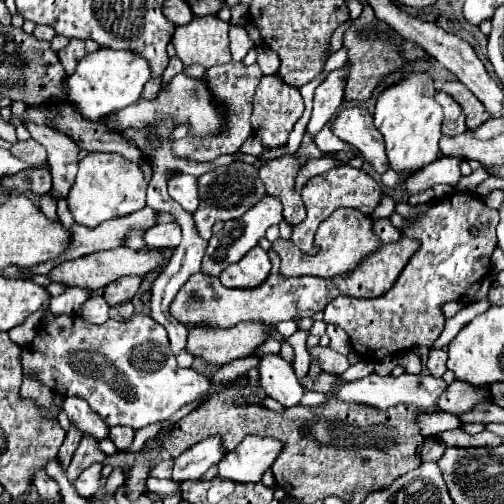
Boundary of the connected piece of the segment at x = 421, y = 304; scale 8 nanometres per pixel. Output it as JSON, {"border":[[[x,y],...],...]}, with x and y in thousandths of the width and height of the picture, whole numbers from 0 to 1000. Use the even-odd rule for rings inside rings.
{"border":[[[903,381],[859,401],[839,429],[827,429],[815,448],[796,456],[800,468],[831,476],[835,492],[812,516],[784,567],[764,587],[740,595],[673,587],[649,603],[641,635],[649,643],[677,647],[688,659],[700,694],[724,718],[748,718],[764,706],[780,706],[784,698],[835,683],[855,690],[883,643],[875,603],[915,595],[942,560],[970,548],[986,440],[990,421],[974,417],[938,381]],[[938,452],[946,456],[942,464],[935,460]]]}

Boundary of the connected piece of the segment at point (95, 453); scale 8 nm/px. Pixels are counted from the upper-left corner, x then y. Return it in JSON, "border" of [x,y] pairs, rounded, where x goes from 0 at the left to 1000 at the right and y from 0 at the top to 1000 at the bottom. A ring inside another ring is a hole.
{"border":[[[165,869],[161,873],[161,881],[157,881],[157,889],[149,893],[149,901],[145,901],[145,913],[141,913],[141,921],[137,921],[137,929],[133,929],[133,948],[137,948],[137,956],[145,960],[153,948],[157,948],[157,940],[169,933],[169,929],[177,929],[181,921],[188,921],[188,917],[208,917],[208,901],[192,889],[192,873],[185,873],[185,869]]]}

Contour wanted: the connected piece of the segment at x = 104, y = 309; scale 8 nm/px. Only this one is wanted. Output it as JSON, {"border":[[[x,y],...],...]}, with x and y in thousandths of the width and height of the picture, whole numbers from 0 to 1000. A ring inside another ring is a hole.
{"border":[[[188,587],[188,591],[177,591],[161,615],[157,615],[157,627],[169,631],[173,639],[181,643],[204,643],[216,635],[216,603],[204,587]]]}

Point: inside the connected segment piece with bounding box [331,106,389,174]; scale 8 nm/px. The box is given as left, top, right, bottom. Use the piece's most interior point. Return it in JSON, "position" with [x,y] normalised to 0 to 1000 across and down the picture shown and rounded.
{"position":[702,248]}

